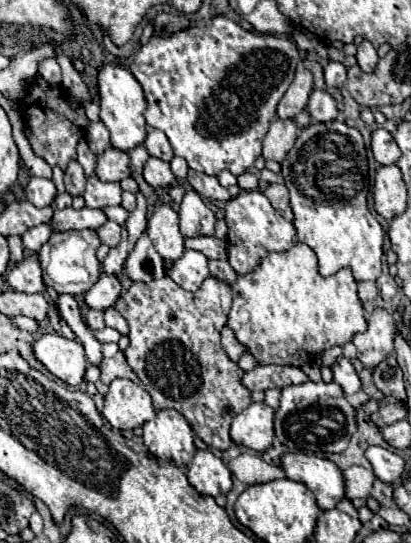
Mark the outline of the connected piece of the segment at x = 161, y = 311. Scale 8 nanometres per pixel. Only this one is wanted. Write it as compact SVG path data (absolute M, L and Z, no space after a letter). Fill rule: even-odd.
M167 275L149 283L131 283L115 305L129 323L127 363L153 397L153 407L177 409L197 437L217 451L231 447L231 421L251 405L251 393L241 385L243 371L221 347L219 331L227 325L229 305L231 287L219 279L207 277L195 293L189 293Z

